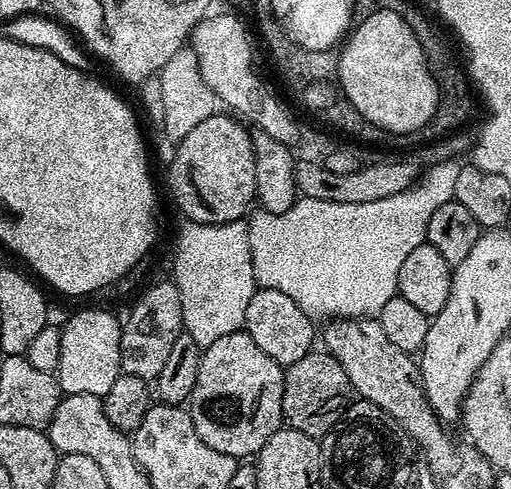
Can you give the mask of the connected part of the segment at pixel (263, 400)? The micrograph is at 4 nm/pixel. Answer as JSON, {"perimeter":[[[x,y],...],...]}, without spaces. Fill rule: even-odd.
{"perimeter":[[[237,330],[220,337],[210,347],[205,348],[200,361],[200,373],[196,373],[196,389],[192,389],[188,400],[188,410],[196,425],[196,433],[212,449],[228,453],[234,459],[245,460],[245,455],[257,456],[259,449],[283,426],[282,418],[282,377],[284,371],[279,363],[264,353],[256,341],[245,330]]]}

